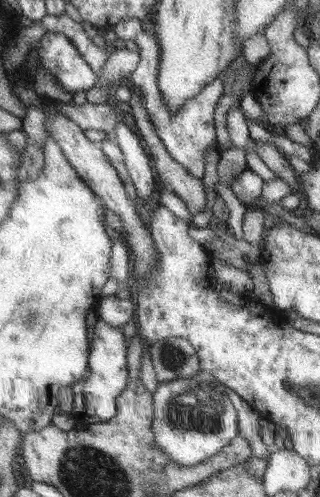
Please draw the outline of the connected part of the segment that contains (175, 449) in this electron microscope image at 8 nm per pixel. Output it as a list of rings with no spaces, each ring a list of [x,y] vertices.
[[[202,371],[191,378],[159,382],[158,390],[151,394],[154,404],[154,423],[151,428],[154,430],[155,443],[163,452],[166,452],[171,460],[183,466],[196,466],[218,455],[239,433],[238,411],[231,404],[228,396],[228,389],[220,381],[215,380],[215,375]]]

